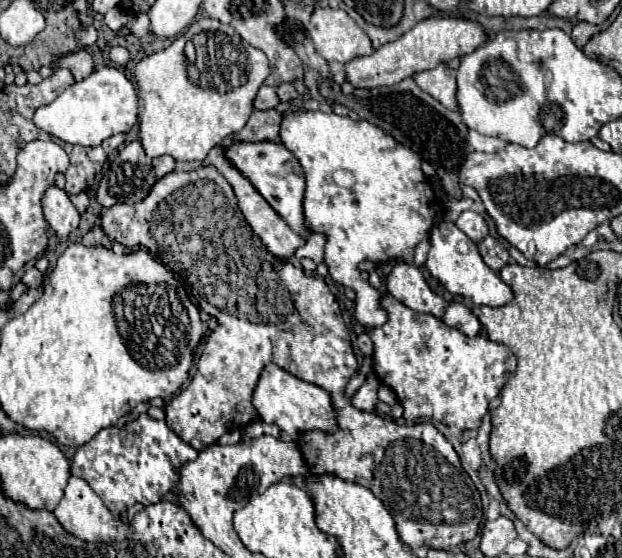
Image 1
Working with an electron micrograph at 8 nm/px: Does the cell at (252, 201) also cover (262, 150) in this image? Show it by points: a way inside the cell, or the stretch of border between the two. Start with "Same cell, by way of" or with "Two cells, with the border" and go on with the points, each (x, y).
Two cells, with the border (232, 165), (232, 168), (237, 168), (241, 175), (249, 180), (249, 183), (259, 191), (263, 199), (278, 213)

